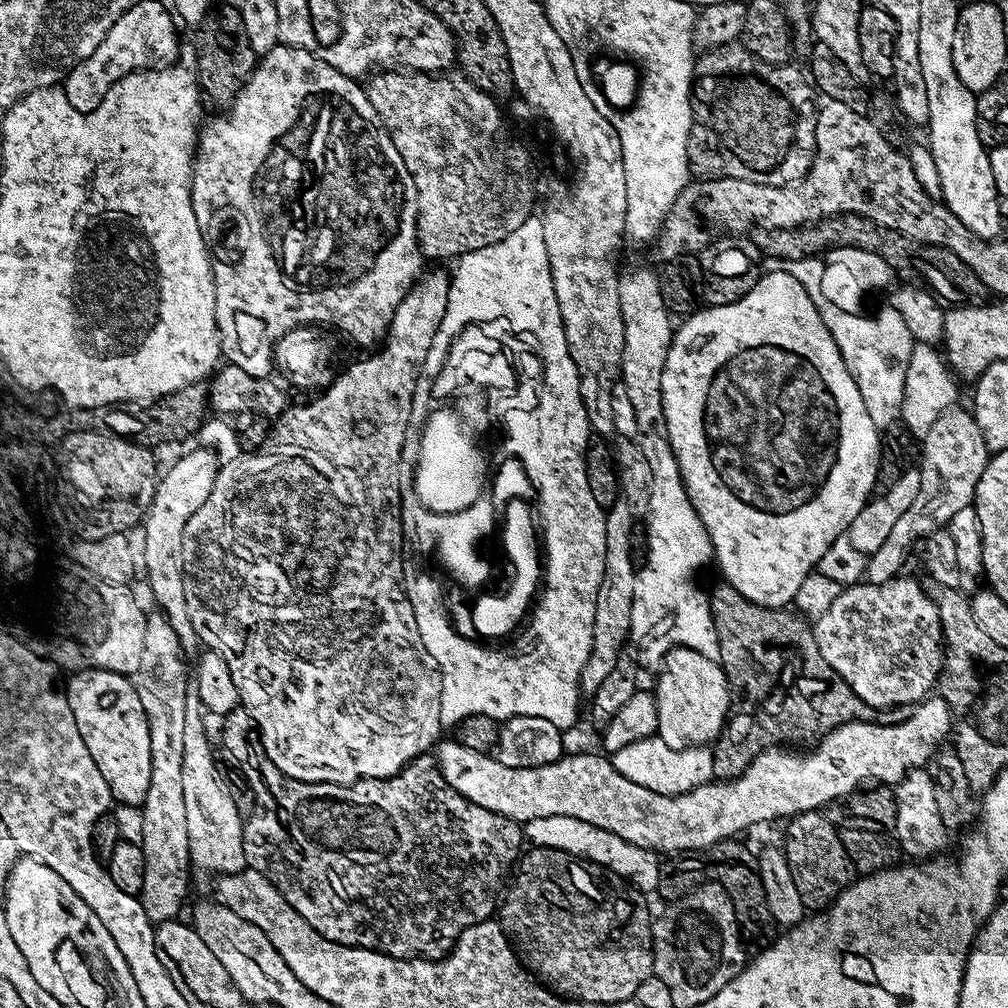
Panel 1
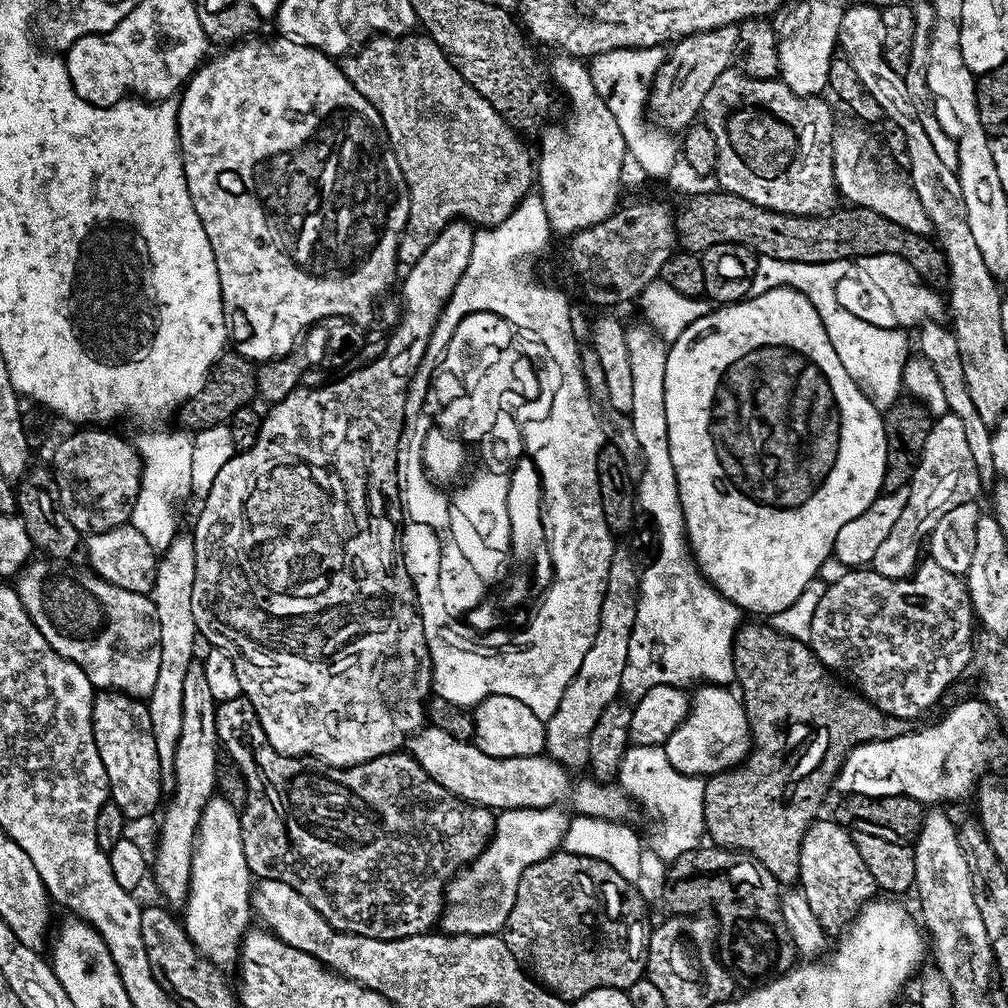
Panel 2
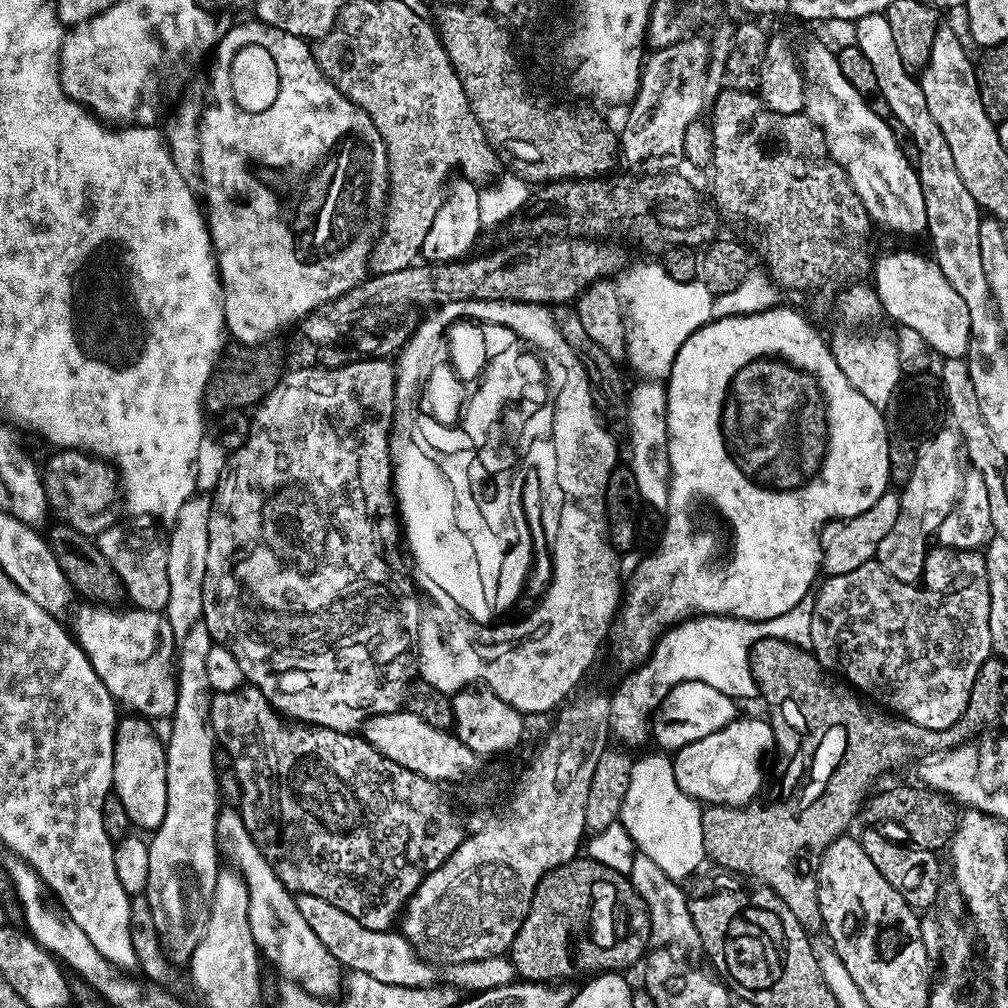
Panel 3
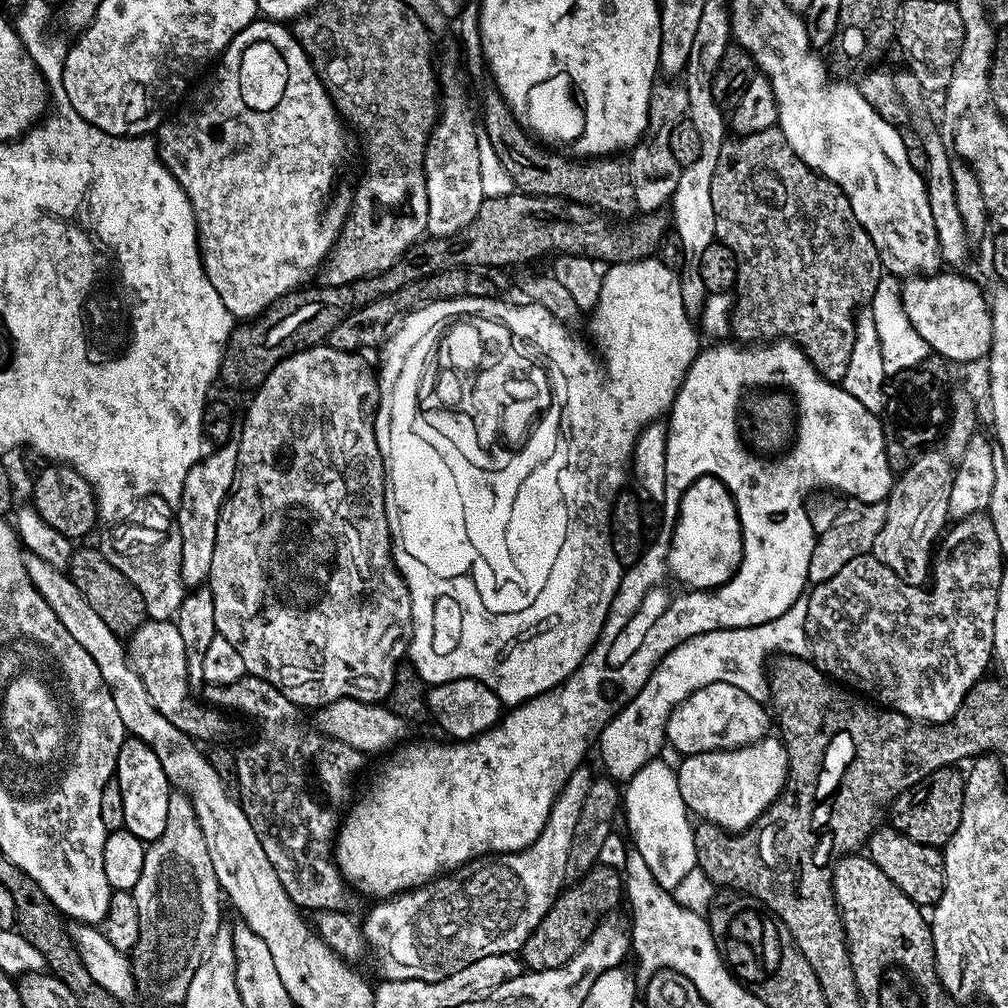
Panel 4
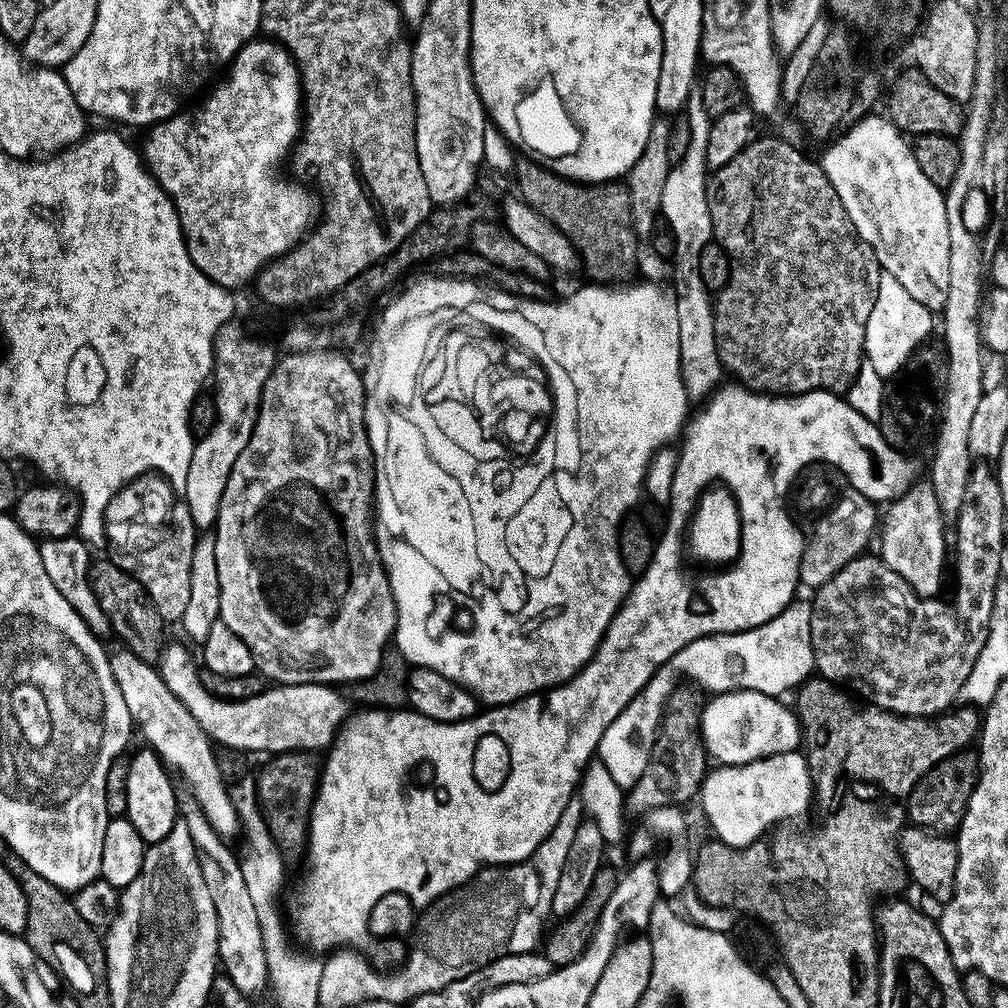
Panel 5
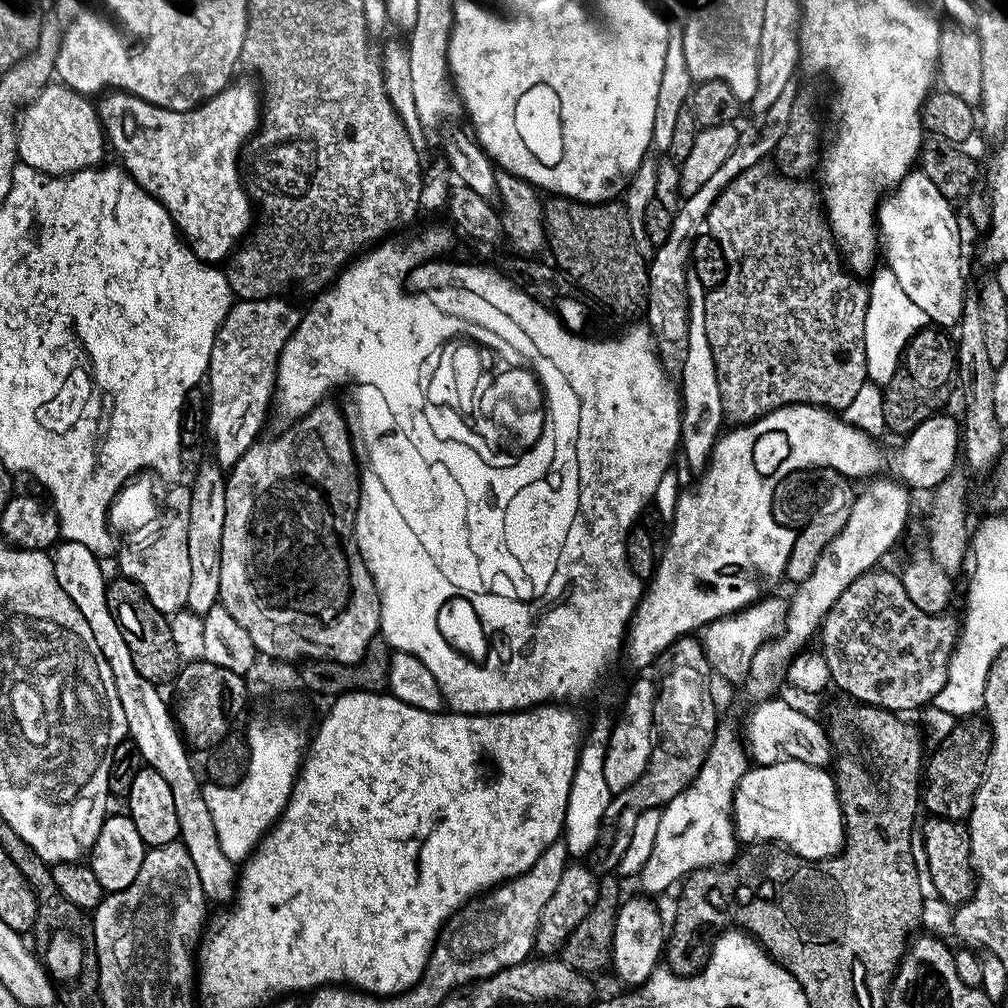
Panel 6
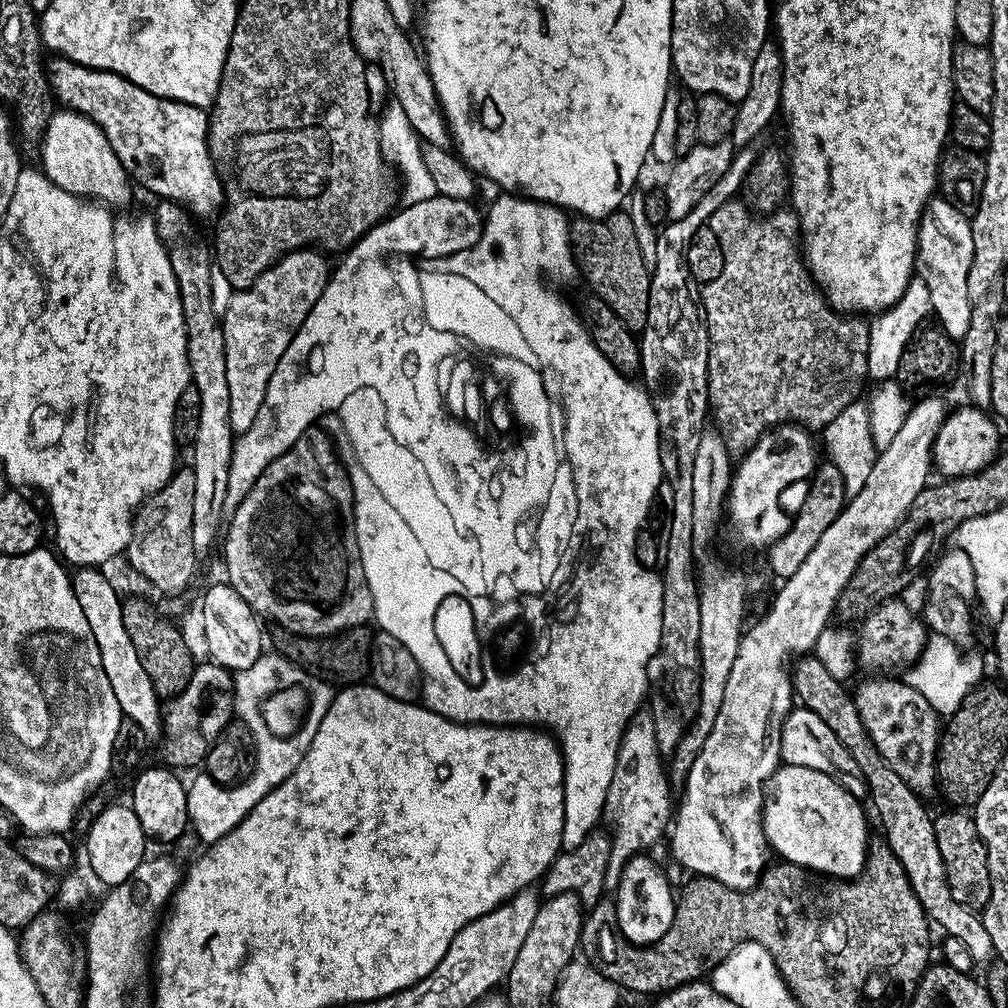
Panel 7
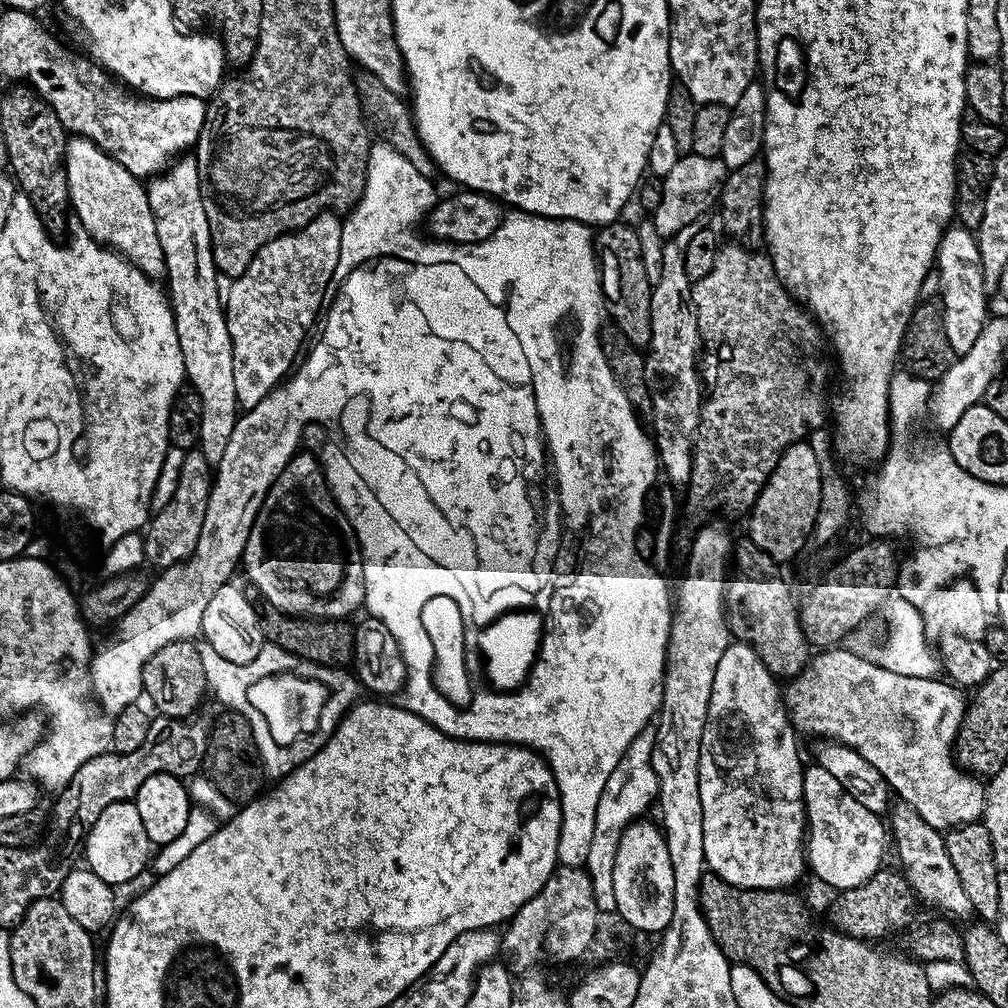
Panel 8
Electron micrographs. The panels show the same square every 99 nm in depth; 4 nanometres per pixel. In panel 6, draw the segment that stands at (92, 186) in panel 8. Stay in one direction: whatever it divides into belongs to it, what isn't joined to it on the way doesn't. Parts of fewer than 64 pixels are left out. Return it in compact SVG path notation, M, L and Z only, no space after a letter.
M53 82L43 88L38 98L28 101L26 107L19 113L16 130L16 155L19 163L30 166L39 172L51 176L70 176L82 168L94 168L101 163L106 152L106 137L104 128L100 125L100 114L95 103L92 104L83 92L75 92L73 88L59 82Z

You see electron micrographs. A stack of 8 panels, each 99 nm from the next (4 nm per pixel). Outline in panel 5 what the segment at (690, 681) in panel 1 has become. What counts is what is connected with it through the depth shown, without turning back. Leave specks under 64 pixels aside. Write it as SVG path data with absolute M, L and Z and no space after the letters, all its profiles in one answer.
M803 751L783 752L773 756L764 756L749 764L725 764L716 766L705 775L700 783L698 801L708 824L713 828L715 839L730 848L745 848L761 839L779 820L792 820L800 816L814 804L814 781L812 771L808 769L808 757Z

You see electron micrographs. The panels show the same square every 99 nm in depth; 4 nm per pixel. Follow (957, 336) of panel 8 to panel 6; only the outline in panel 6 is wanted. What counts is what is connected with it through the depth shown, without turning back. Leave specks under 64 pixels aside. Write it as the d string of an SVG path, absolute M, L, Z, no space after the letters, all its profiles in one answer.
M913 170L900 181L895 190L889 191L887 195L881 199L878 205L878 240L882 245L882 256L888 259L886 268L892 272L895 284L901 287L908 295L909 300L916 304L918 308L925 311L929 321L933 325L939 326L944 330L952 330L960 323L960 319L966 314L966 303L964 304L964 244L960 241L960 224L956 221L956 212L953 201L947 200L942 194L942 190L938 190L938 186L934 186L934 182L930 182L930 178L926 178L926 174L922 170Z

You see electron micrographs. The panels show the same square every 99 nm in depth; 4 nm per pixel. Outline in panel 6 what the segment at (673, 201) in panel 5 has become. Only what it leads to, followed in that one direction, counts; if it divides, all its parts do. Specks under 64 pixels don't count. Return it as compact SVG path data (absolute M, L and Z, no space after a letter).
M695 278L688 282L688 337L682 361L678 391L680 393L680 448L684 460L696 471L703 473L708 467L714 446L726 428L726 417L722 406L722 390L718 390L718 370L714 362L714 350L710 350L710 338L706 338L705 289Z

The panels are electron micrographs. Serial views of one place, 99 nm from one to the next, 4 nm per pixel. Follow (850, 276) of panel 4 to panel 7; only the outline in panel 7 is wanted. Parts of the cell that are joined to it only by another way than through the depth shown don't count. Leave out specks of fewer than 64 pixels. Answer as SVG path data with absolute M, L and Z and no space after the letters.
M733 198L718 207L710 215L706 225L718 238L722 246L722 274L702 288L702 315L708 325L708 402L710 416L723 438L729 453L743 454L752 449L761 436L770 428L779 428L782 424L795 422L805 430L823 430L828 423L833 422L838 414L855 401L864 388L864 380L869 379L867 370L869 321L864 318L853 318L848 314L841 314L828 303L828 297L819 284L812 278L802 255L802 244L798 237L801 235L800 223L795 212L791 210L777 210L767 214L757 214L744 203L743 199Z

